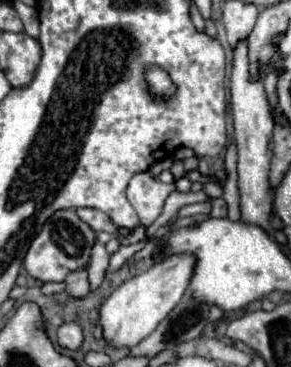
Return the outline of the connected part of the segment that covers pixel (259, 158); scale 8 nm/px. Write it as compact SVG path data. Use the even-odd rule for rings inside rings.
M247 39L239 41L233 49L233 71L231 71L231 111L235 123L235 145L239 151L237 171L239 171L239 193L241 193L241 221L263 227L271 233L271 191L269 191L269 163L273 155L273 117L267 103L267 93L263 79L251 81L251 63L247 57Z

